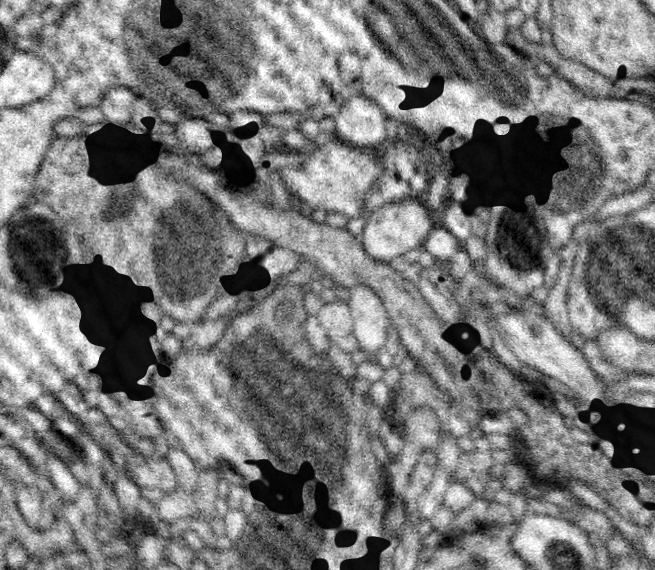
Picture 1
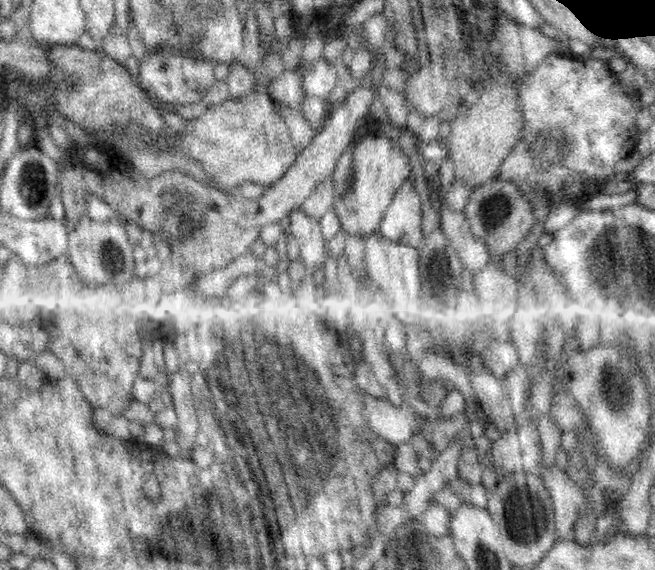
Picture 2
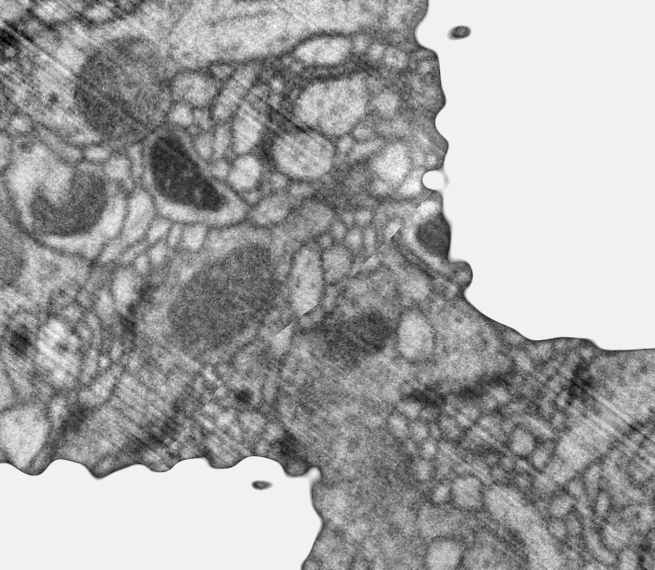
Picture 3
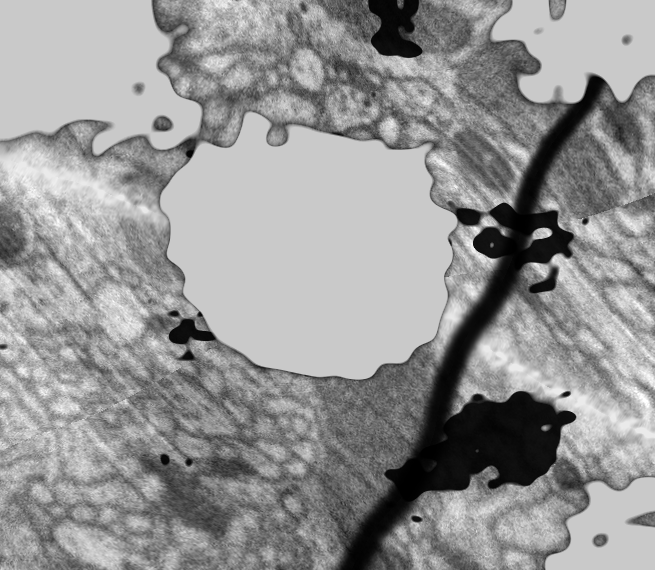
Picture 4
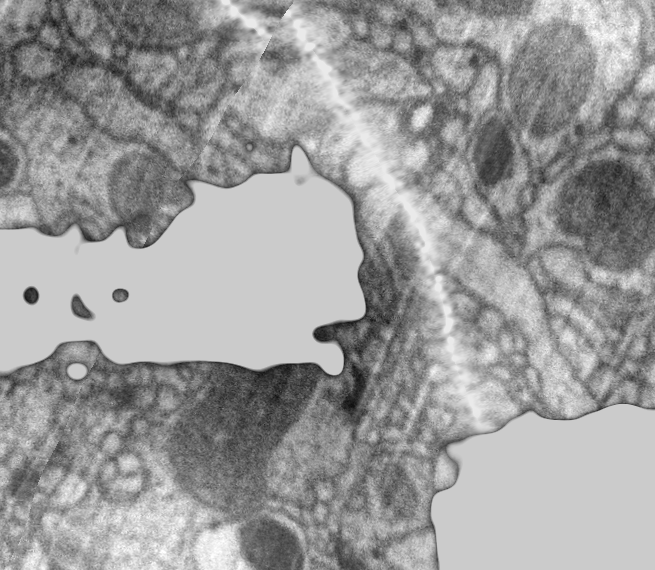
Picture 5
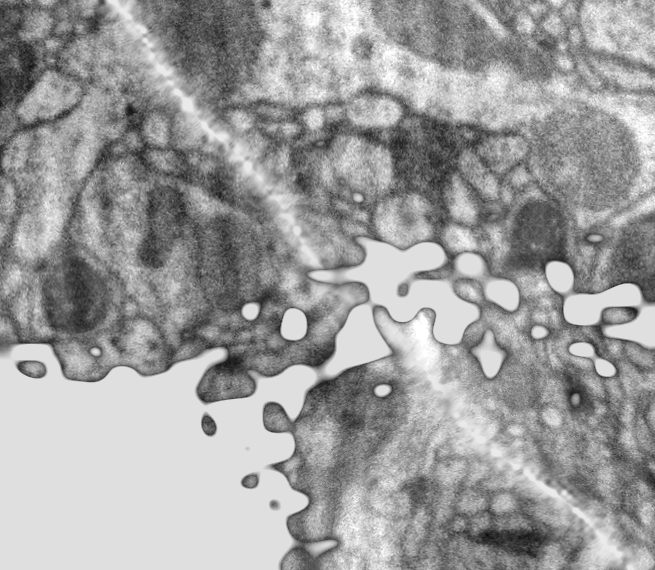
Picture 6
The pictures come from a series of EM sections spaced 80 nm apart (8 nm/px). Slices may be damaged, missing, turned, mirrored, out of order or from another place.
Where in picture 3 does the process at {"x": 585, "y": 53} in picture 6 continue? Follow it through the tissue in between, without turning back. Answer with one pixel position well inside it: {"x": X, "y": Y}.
{"x": 51, "y": 9}

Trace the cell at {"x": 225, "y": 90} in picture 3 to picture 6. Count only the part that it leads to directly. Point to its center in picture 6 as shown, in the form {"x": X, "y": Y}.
{"x": 470, "y": 167}

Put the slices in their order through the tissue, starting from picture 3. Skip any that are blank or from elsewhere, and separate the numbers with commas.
3, 6, 1, 4, 5, 2

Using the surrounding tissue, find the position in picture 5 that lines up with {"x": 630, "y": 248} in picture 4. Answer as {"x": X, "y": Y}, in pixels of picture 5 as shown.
{"x": 592, "y": 292}

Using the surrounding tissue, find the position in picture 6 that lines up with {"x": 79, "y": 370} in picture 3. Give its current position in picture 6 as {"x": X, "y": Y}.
{"x": 642, "y": 440}

